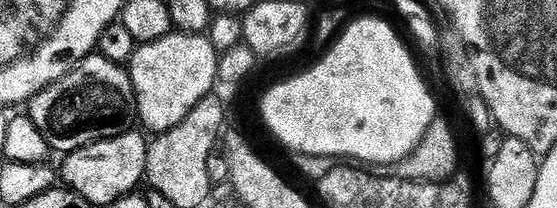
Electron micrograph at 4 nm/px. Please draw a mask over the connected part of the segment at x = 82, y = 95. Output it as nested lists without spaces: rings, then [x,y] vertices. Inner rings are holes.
[[[93,53],[27,104],[26,114],[38,125],[53,152],[71,153],[103,139],[113,139],[137,126],[136,90],[132,76],[121,64]]]

